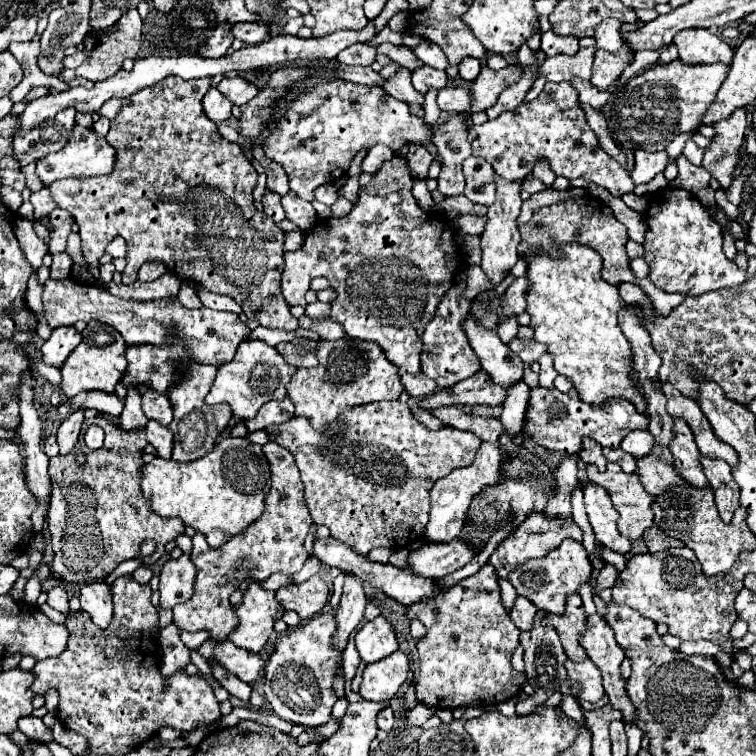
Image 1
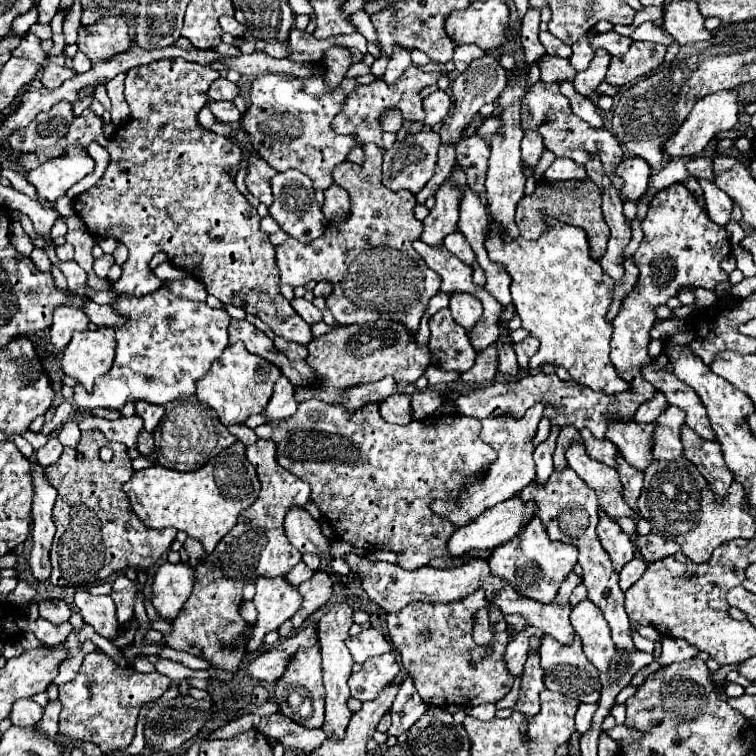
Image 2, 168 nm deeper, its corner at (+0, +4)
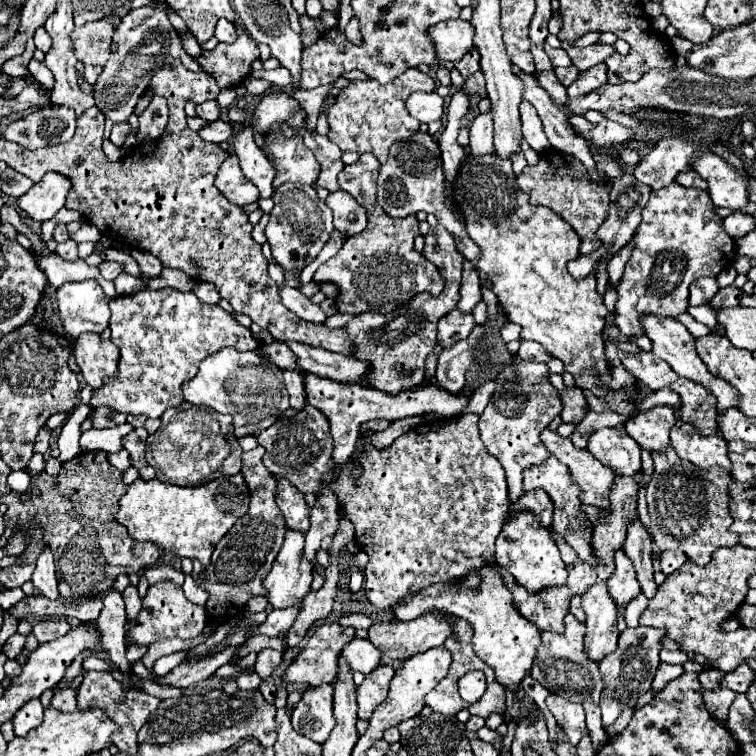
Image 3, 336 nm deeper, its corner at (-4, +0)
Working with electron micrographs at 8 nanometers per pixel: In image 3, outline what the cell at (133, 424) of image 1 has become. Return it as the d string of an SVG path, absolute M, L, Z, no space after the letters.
M123 423L123 425L117 425L117 427L109 427L109 429L89 429L79 439L81 451L83 453L89 453L89 451L115 453L115 451L121 449L123 437L127 433L131 433L131 429L133 427L129 423Z

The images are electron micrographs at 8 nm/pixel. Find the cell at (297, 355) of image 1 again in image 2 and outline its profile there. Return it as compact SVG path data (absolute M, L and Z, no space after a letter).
M275 337L273 341L275 341L275 349L277 349L277 351L281 351L281 353L283 353L287 359L291 359L291 361L305 361L305 359L307 359L307 355L309 355L305 345L291 343L291 341L283 339L283 337Z

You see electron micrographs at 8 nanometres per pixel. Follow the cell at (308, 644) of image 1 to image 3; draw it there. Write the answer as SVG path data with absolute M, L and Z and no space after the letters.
M321 685L313 691L305 691L303 699L295 705L291 723L299 735L305 735L323 745L335 727L333 687Z

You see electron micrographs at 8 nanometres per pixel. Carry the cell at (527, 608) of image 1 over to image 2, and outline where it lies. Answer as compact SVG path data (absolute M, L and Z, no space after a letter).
M525 627L523 631L517 633L515 639L509 641L507 649L505 649L505 661L507 667L511 669L511 675L521 675L523 673L523 665L527 661L527 649L529 649L529 637L533 637L533 633L537 633L535 627Z

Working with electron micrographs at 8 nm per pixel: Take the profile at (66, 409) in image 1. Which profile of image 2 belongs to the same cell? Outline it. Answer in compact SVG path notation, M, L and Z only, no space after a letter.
M68 402L62 403L57 407L52 420L44 423L41 433L48 437L54 430L68 421L71 413L72 405Z

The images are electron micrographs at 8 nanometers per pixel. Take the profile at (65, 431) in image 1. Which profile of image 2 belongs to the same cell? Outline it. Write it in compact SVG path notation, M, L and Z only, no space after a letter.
M167 289L143 297L121 295L113 307L129 317L129 323L117 327L117 355L107 375L95 381L93 393L87 393L81 385L75 387L73 401L83 411L95 407L123 409L127 401L151 401L155 405L167 405L179 397L189 397L197 389L197 381L207 375L211 363L229 345L227 327L229 313L225 309L211 309L201 301L189 301L173 295Z

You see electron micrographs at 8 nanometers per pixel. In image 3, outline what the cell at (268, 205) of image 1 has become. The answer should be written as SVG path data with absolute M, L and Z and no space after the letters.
M243 125L239 129L239 133L235 135L235 141L233 141L233 149L239 157L245 177L249 177L251 183L259 187L261 197L271 197L271 193L273 193L271 181L275 177L275 169L271 169L269 159L257 147L251 125Z

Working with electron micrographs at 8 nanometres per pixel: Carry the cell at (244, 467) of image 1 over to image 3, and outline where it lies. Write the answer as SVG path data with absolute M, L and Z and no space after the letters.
M243 475L217 477L211 483L199 487L175 487L151 481L133 481L127 493L119 501L119 511L115 521L119 521L133 539L155 543L163 553L173 553L175 557L187 557L191 561L201 561L203 567L209 565L209 557L219 543L219 539L233 527L233 523L243 517L249 509L249 493Z

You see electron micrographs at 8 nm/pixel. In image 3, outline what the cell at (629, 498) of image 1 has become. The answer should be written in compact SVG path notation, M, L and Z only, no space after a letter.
M543 429L541 441L551 455L569 467L573 481L581 489L581 503L607 509L607 493L615 473L597 461L587 449L575 449L569 437L561 437L557 431Z

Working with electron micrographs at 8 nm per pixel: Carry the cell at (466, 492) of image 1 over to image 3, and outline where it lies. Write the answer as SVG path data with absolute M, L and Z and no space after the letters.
M513 361L497 371L495 383L489 405L479 417L479 433L487 451L497 457L501 467L507 467L509 497L517 501L523 493L523 469L541 465L549 457L539 435L561 413L561 399L559 391L549 383L549 369L545 363Z

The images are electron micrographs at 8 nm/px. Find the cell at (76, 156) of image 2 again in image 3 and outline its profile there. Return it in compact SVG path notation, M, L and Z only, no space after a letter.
M47 173L43 181L35 183L23 197L17 199L19 209L37 223L49 221L65 205L65 197L71 189L71 181L57 173Z

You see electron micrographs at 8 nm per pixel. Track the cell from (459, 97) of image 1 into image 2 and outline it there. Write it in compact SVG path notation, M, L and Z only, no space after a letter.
M433 91L429 97L423 99L423 109L427 113L425 123L427 125L435 125L439 121L443 121L451 109L451 97L445 91Z

